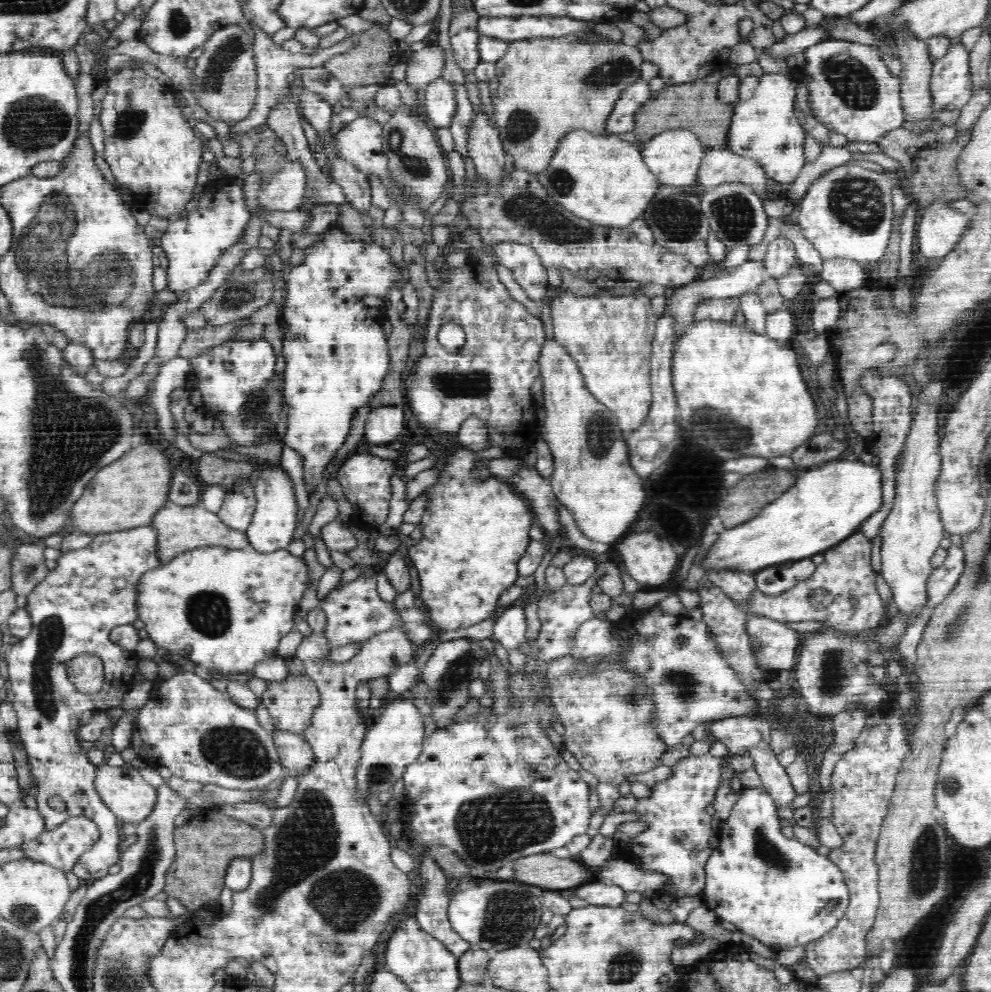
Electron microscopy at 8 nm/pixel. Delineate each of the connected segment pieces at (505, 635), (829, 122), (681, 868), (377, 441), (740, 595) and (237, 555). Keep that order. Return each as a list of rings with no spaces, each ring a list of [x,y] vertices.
[[[512,604],[495,620],[492,638],[498,640],[506,650],[516,648],[526,640],[528,628],[524,610],[525,608]]]
[[[829,38],[804,50],[800,70],[806,76],[812,116],[828,131],[845,134],[849,142],[876,143],[887,132],[903,126],[900,77],[890,72],[872,45]]]
[[[711,740],[711,747],[705,754],[686,756],[684,760],[680,760],[678,764],[672,765],[673,775],[670,778],[658,782],[654,787],[650,788],[652,797],[650,799],[637,803],[632,811],[640,813],[640,819],[636,821],[644,821],[648,824],[648,828],[636,838],[632,838],[631,842],[624,847],[626,853],[626,861],[632,865],[636,864],[639,868],[647,872],[658,872],[659,874],[668,874],[670,883],[667,890],[660,892],[671,898],[683,896],[702,895],[706,884],[705,864],[712,852],[710,848],[710,837],[715,831],[709,821],[709,815],[706,808],[712,805],[716,798],[716,791],[721,785],[720,761],[722,757],[728,754],[728,747],[722,741]]]
[[[380,406],[372,408],[364,426],[363,436],[368,445],[388,445],[404,428],[402,406]]]
[[[724,569],[723,571],[712,571],[705,579],[713,582],[714,585],[723,589],[729,597],[732,597],[740,605],[749,600],[753,589],[757,588],[753,573],[750,571],[734,571]]]
[[[250,545],[242,549],[200,547],[140,576],[136,586],[138,618],[146,624],[151,644],[180,654],[210,672],[218,670],[224,676],[252,673],[260,661],[275,656],[278,642],[295,626],[292,620],[308,586],[308,564],[287,548],[261,553]]]

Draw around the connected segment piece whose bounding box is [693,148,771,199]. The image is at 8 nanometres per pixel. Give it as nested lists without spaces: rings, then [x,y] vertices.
[[[710,148],[702,159],[693,190],[699,194],[723,182],[748,184],[761,199],[771,196],[767,192],[767,173],[759,161],[728,148]]]

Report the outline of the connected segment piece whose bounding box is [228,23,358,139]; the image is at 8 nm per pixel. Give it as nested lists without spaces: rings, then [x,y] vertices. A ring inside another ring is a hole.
[[[251,23],[250,25],[254,29],[255,34],[253,51],[255,52],[257,95],[250,116],[248,116],[246,120],[236,123],[233,129],[230,128],[228,135],[229,139],[240,138],[242,134],[267,123],[268,114],[270,114],[272,106],[276,106],[276,104],[278,104],[278,102],[280,102],[280,100],[290,92],[290,83],[286,79],[288,73],[293,73],[296,69],[322,66],[333,56],[346,53],[348,50],[353,50],[358,43],[357,37],[355,37],[351,32],[347,32],[347,37],[328,48],[317,49],[314,53],[309,55],[300,52],[294,53],[284,50],[281,46],[276,46],[276,44],[273,43],[271,36],[268,36],[263,30],[261,30],[261,28],[253,26]]]

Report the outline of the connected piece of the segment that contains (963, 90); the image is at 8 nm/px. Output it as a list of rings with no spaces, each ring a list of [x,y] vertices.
[[[950,45],[947,53],[933,63],[930,93],[934,108],[961,109],[972,96],[971,68],[967,45]]]

